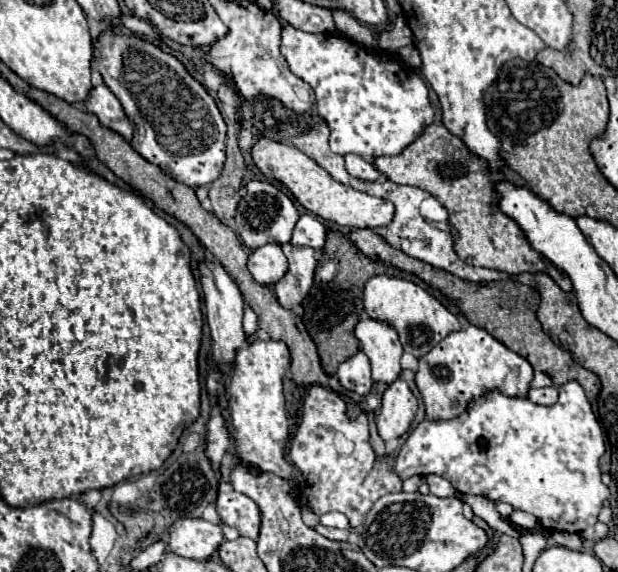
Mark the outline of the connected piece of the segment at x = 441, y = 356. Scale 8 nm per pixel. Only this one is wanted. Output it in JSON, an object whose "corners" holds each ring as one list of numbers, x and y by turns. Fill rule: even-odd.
{"corners":[[469,325,447,335,441,343,437,343,427,355,419,359,419,369,415,375,415,383,421,391,427,419,431,421,447,421,461,415,469,401,485,395,487,391,503,389,507,383,515,383,515,395,523,397,529,391,529,383,533,379,533,367,527,359,519,357,503,343,499,343,485,329],[459,401,459,407,453,409,451,403]]}

